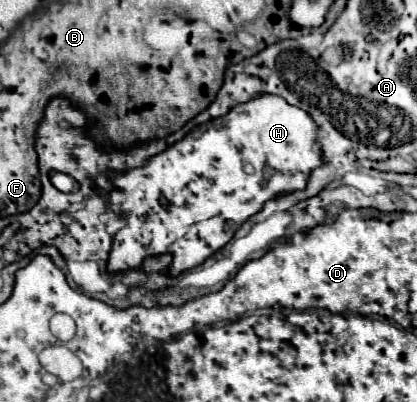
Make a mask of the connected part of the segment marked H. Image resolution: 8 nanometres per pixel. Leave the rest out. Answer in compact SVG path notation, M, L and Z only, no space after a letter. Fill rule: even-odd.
M261 93L249 99L249 103L239 103L233 107L229 115L221 115L221 119L211 119L209 123L199 125L197 133L187 133L181 141L175 141L165 151L157 153L147 165L135 167L131 171L107 171L107 185L97 189L107 199L109 209L127 221L127 225L113 235L107 271L117 273L141 269L143 259L157 257L159 253L169 253L173 257L171 265L167 267L169 277L177 277L183 271L201 265L213 253L223 249L231 241L235 229L243 225L251 215L261 211L265 201L279 199L307 187L313 169L323 165L323 155L317 139L319 127L313 123L313 119L309 119L307 111L285 103L281 95ZM245 163L253 167L253 173L243 171Z

